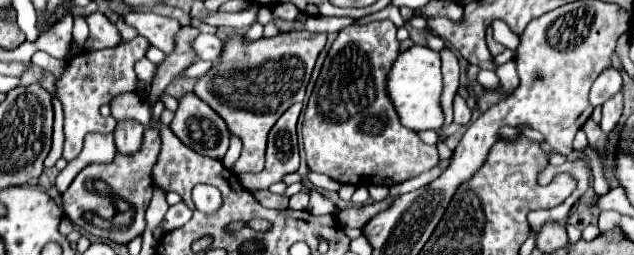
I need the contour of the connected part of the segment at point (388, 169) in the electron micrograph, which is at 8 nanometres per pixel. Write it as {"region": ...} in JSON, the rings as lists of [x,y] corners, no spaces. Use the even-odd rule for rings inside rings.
{"region":[[[369,22],[347,26],[337,34],[323,62],[321,74],[315,82],[303,120],[303,146],[307,154],[307,166],[311,172],[325,174],[341,184],[395,186],[423,174],[439,162],[435,146],[423,144],[417,132],[401,126],[391,106],[391,100],[385,94],[387,72],[399,56],[399,40],[395,38],[395,32],[397,26],[393,22]]]}

